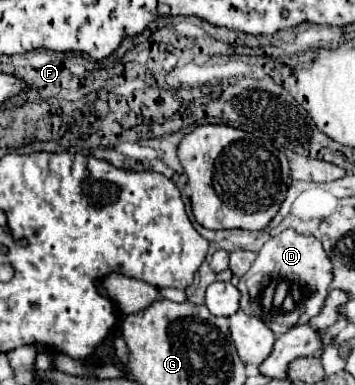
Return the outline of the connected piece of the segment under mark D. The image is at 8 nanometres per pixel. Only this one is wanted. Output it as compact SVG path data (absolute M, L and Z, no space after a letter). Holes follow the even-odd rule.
M287 229L277 237L269 239L261 247L255 263L241 277L237 285L237 289L241 291L239 309L247 315L259 317L261 321L267 323L267 327L275 335L279 335L283 329L307 323L311 317L315 317L321 311L329 293L331 279L333 279L333 265L321 247L321 241L311 235L305 237L295 233L293 229ZM251 285L259 287L259 293L255 297L251 297L249 293Z

